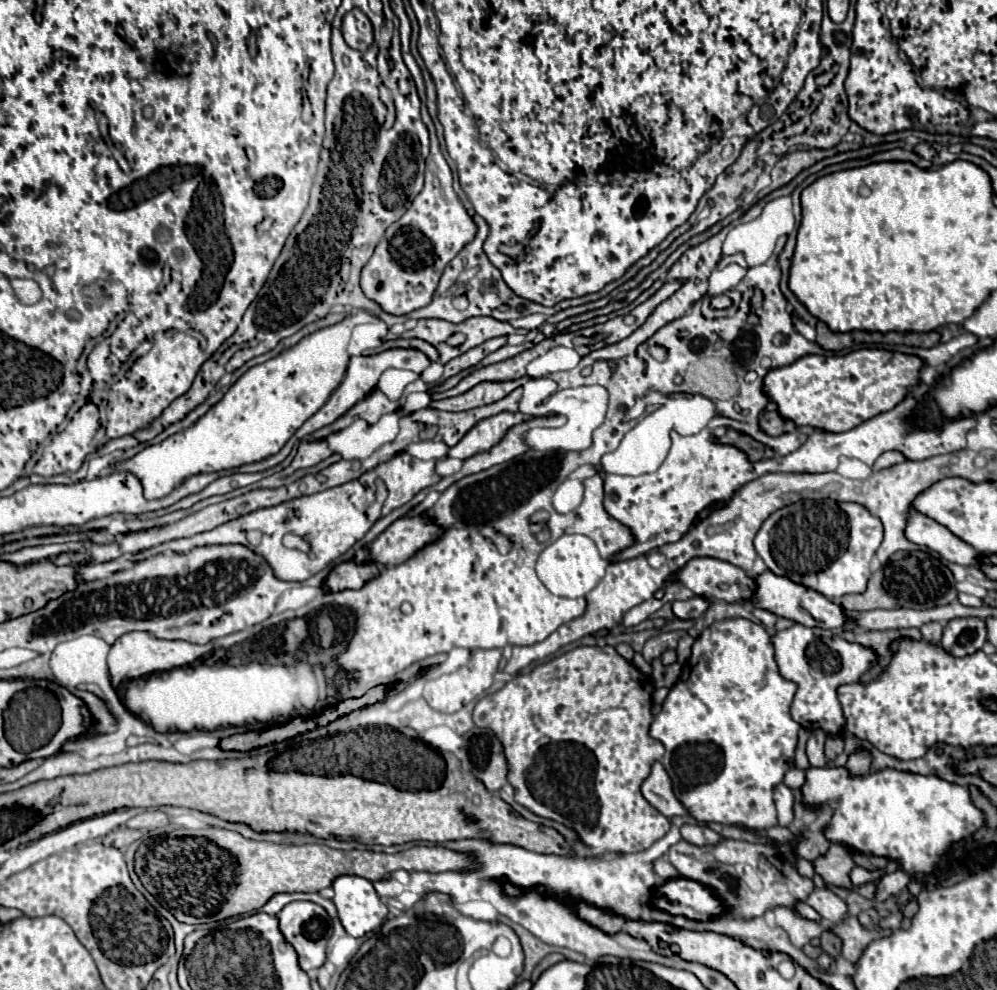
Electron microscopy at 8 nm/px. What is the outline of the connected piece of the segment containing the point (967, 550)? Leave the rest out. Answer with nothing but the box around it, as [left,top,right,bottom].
[907,512,981,566]

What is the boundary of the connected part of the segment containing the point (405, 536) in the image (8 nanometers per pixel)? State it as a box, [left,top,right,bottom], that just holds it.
[365,516,439,566]

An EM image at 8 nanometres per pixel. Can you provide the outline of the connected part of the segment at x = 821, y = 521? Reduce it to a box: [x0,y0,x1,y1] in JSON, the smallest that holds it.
[755,500,883,600]

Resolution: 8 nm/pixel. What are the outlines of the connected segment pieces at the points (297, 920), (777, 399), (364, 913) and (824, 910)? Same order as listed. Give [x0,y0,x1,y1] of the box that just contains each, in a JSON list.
[[279,902,331,972],[765,350,923,432],[333,876,389,938],[807,888,847,920]]

